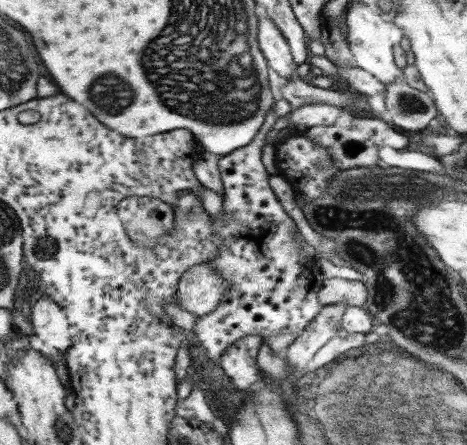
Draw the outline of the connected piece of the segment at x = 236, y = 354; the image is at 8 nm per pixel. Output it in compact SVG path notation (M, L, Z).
M246 336L232 344L220 358L225 376L237 390L248 392L260 382L261 370L257 366L256 358L263 342L259 336Z

